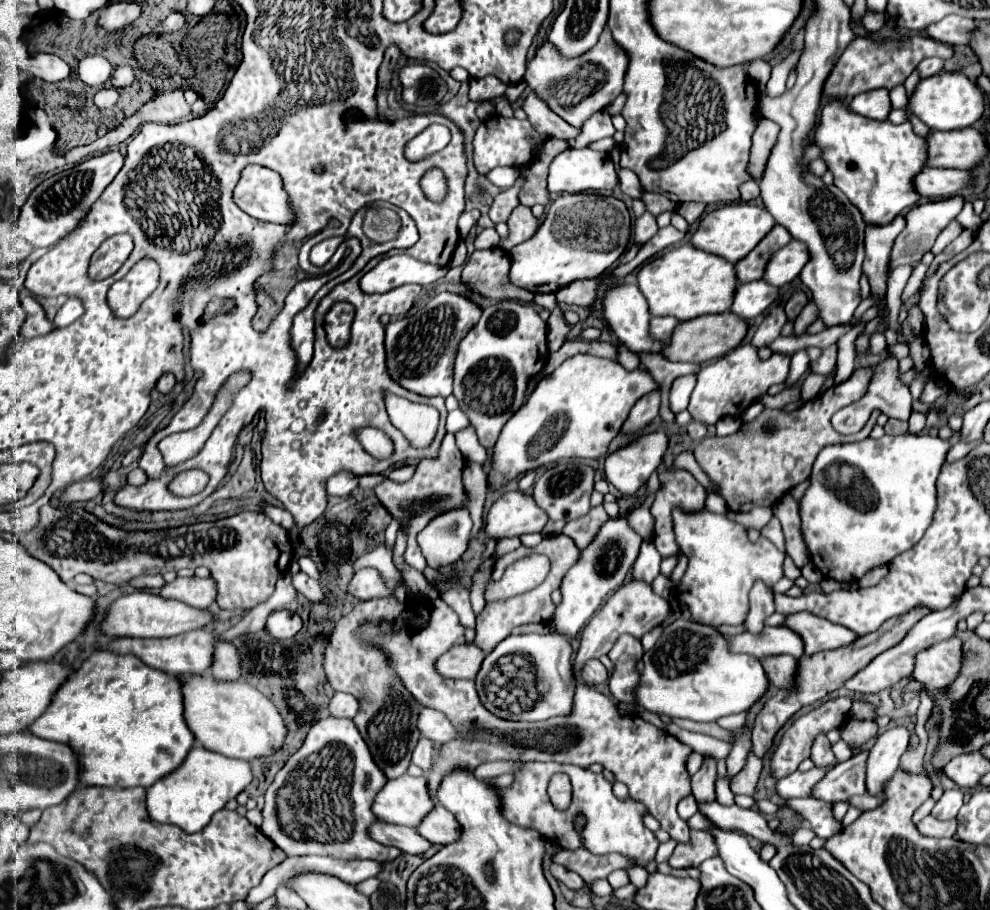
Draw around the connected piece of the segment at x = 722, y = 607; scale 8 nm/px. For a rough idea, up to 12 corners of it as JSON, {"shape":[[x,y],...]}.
{"shape":[[674,508],[678,598],[702,624],[744,624],[784,554],[706,508]]}

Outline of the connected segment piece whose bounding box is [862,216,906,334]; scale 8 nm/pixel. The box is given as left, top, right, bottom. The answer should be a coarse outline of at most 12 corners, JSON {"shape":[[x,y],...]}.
{"shape":[[904,216],[886,228],[866,228],[862,274],[880,310],[878,332],[886,326],[886,282],[890,250],[904,230]]}

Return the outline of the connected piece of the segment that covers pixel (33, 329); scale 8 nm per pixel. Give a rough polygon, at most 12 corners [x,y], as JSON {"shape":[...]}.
{"shape":[[24,296],[22,338],[48,334],[54,326],[34,296]]}

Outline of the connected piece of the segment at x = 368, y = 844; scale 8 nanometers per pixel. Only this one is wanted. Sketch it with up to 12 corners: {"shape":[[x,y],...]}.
{"shape":[[318,720],[264,794],[288,856],[374,852],[384,786],[352,720]]}

